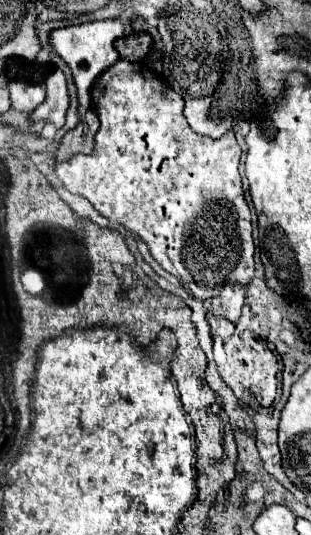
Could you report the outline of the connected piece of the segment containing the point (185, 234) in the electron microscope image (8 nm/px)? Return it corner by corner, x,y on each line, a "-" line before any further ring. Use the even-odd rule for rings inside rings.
119,60
115,62
109,70
105,70
105,74
101,74
101,78
97,80
97,86
91,94
91,104
93,110
101,122
97,134
95,134
95,150
93,156
77,156
71,158
69,162
63,162
57,166
57,178
61,182
63,188
67,188
71,194
79,194
85,196
93,208
105,216
109,222
123,226
127,232
131,232
133,236
141,238
147,246
151,256
161,264
161,268
165,268
169,274
173,274
187,290
189,294
199,300
205,302
217,294
221,294
221,290
227,284
239,284
239,286
247,286
253,278
253,252
255,252
255,244
251,238
251,210
245,202
245,194
243,194
243,186
241,186
241,176
239,176
239,158
241,158
241,148
235,140
233,130
229,130
229,134
221,136
219,140
207,138
207,136
197,136
189,124
185,122
183,116
183,102
181,96
177,96
169,86
167,86
167,94
165,94
165,82
159,78
159,74
155,74
151,68
147,68
143,62
127,62
127,60

